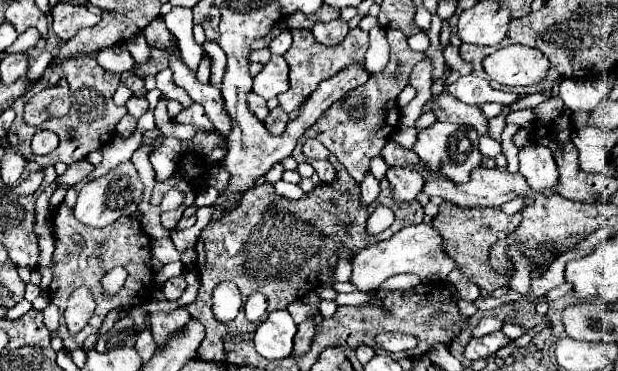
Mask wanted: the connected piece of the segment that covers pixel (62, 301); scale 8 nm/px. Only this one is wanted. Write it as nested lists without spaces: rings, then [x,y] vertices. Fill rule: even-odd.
[[[64,202],[56,208],[56,214],[54,214],[54,234],[56,234],[56,250],[54,250],[56,268],[54,268],[54,278],[52,278],[52,284],[50,284],[52,304],[56,304],[60,308],[60,314],[64,314],[70,294],[80,286],[90,288],[92,294],[98,298],[98,308],[94,310],[94,316],[90,318],[86,328],[82,328],[78,334],[70,334],[64,316],[60,316],[58,336],[64,340],[64,348],[70,352],[70,350],[84,346],[84,340],[102,326],[102,320],[106,318],[106,314],[110,310],[114,310],[114,308],[134,308],[134,306],[140,306],[140,304],[144,304],[152,298],[154,270],[152,270],[152,264],[150,264],[150,238],[142,232],[140,222],[136,218],[130,218],[130,216],[122,216],[122,218],[118,218],[116,222],[112,222],[104,228],[92,228],[92,226],[80,224],[74,218],[72,208],[68,208]],[[74,232],[82,234],[82,238],[84,238],[82,246],[76,246],[72,242]],[[112,266],[122,266],[128,272],[128,278],[124,282],[124,288],[118,294],[102,296],[100,278]]]

